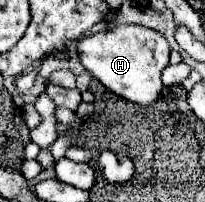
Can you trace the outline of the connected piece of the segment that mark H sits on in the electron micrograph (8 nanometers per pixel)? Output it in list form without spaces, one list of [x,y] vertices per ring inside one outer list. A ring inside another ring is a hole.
[[[122,24],[114,26],[106,32],[98,32],[94,36],[86,36],[78,42],[78,56],[82,66],[98,78],[110,92],[116,96],[140,104],[150,106],[158,100],[164,84],[162,84],[162,68],[168,66],[170,48],[166,38],[150,28]]]

